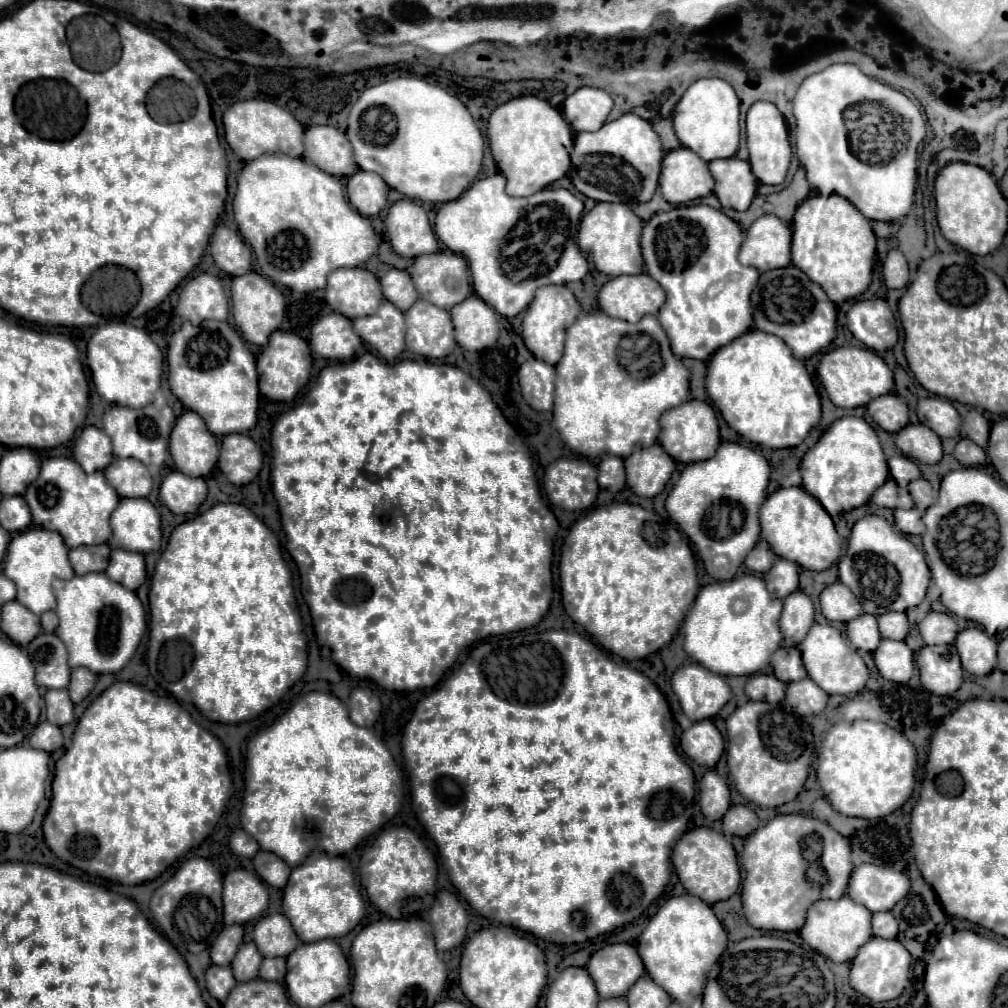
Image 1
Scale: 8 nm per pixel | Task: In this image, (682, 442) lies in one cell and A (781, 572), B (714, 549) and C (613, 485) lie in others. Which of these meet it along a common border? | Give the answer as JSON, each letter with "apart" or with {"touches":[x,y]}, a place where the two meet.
{"A":"apart","B":{"touches":[708,458]},"C":"apart"}

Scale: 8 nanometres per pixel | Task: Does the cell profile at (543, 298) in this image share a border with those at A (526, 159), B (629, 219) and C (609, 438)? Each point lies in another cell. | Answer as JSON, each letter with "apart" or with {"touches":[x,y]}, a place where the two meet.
{"A":"apart","B":"apart","C":{"touches":[564,339]}}

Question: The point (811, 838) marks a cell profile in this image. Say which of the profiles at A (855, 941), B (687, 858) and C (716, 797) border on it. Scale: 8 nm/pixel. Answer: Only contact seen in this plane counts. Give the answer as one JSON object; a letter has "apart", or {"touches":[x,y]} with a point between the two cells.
{"A":{"touches":[814,902]},"B":{"touches":[740,869]},"C":"apart"}

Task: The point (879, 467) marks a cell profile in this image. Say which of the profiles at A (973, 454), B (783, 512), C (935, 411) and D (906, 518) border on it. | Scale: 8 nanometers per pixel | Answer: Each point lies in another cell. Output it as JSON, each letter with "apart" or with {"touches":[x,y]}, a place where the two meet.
{"A":"apart","B":{"touches":[816,499]},"C":"apart","D":"apart"}

